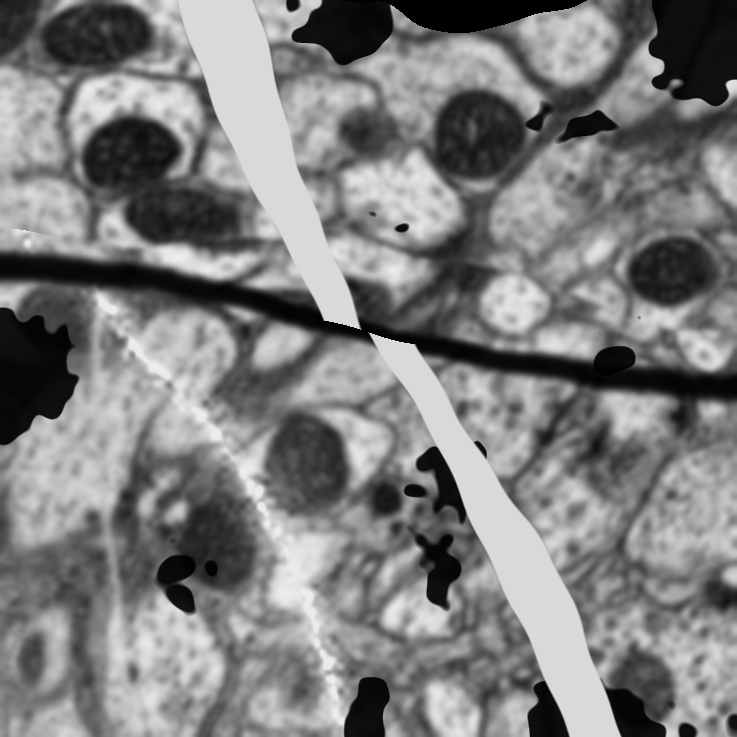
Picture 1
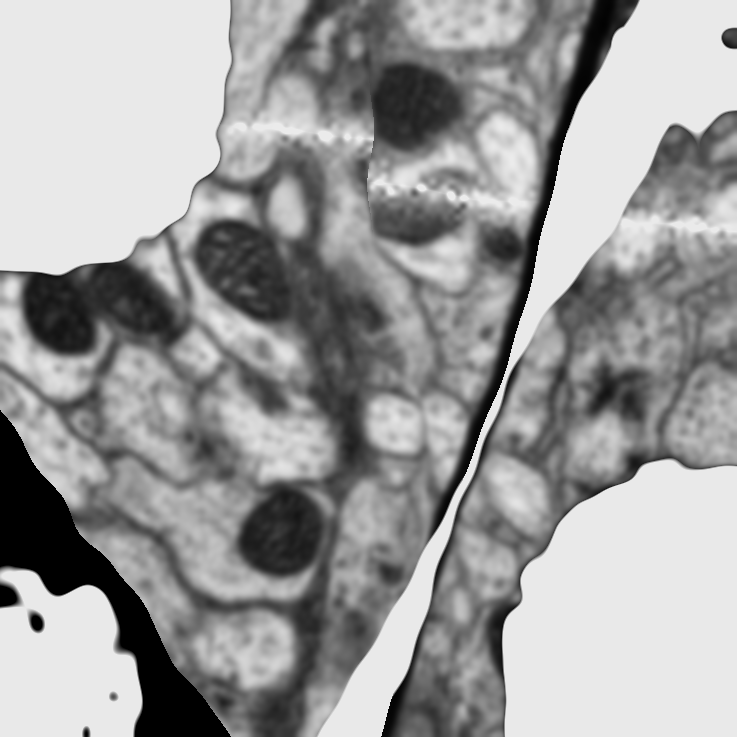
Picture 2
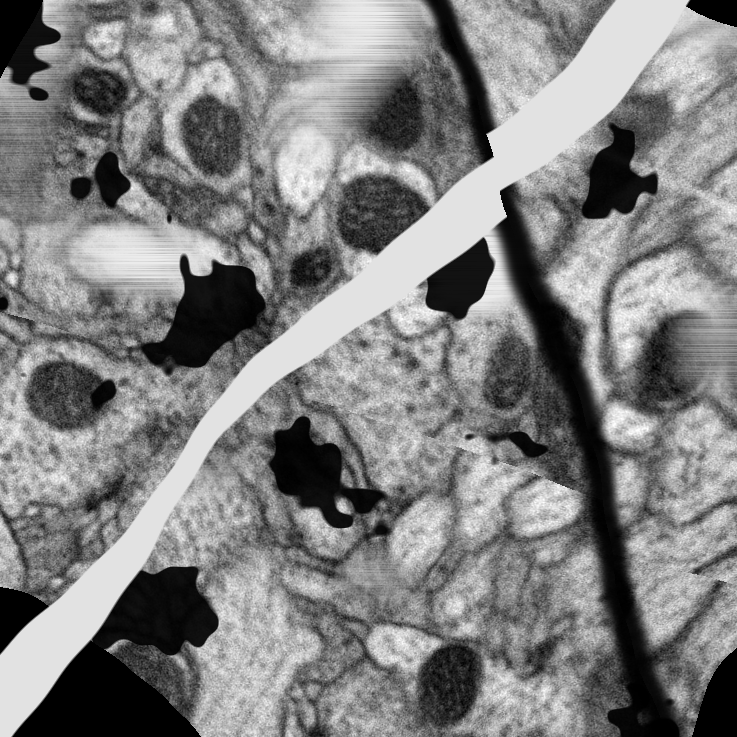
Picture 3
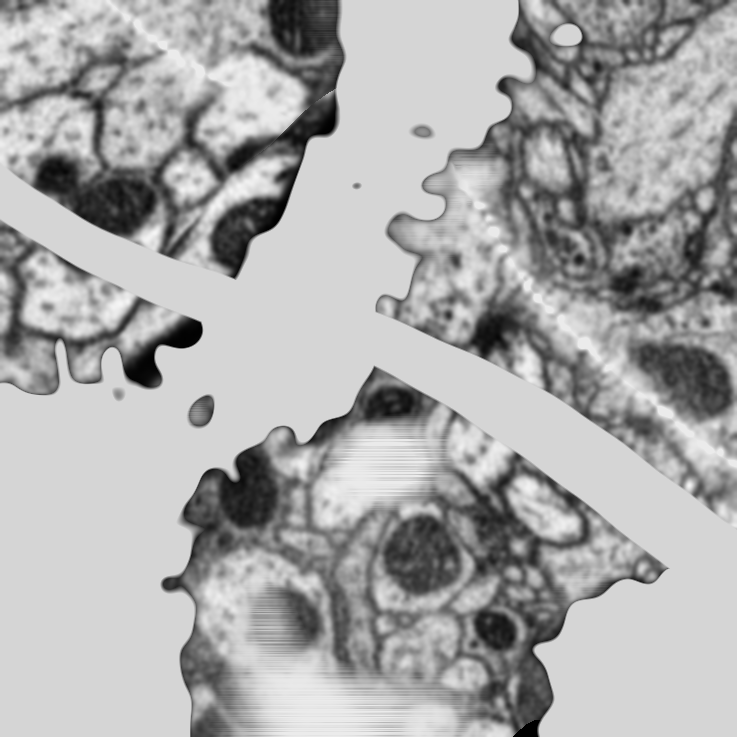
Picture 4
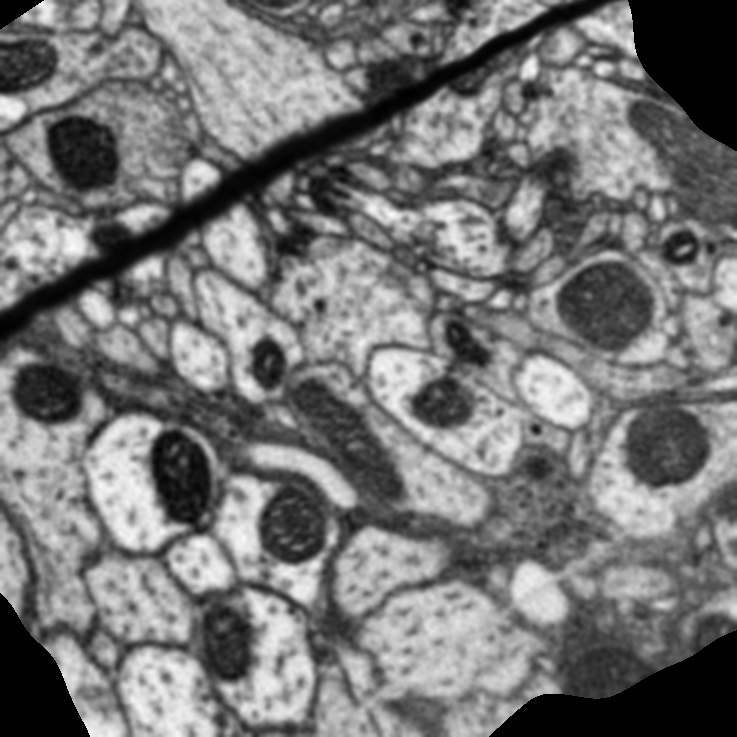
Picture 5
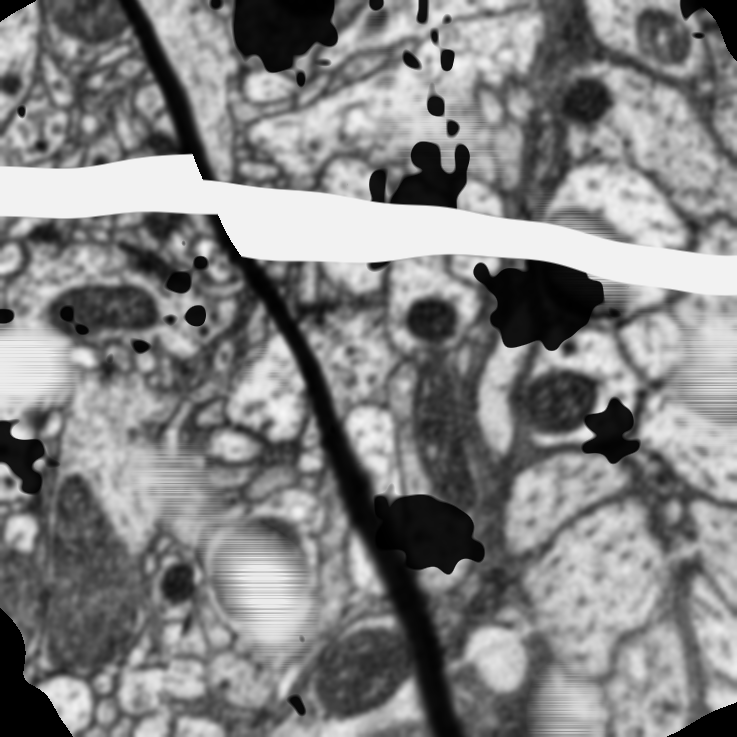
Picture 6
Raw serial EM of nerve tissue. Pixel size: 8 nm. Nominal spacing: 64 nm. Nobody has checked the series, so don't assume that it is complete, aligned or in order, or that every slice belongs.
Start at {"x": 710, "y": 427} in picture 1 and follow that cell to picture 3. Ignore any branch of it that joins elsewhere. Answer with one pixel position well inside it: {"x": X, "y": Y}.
{"x": 318, "y": 587}

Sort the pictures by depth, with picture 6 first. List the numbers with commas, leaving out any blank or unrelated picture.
6, 5, 4, 3, 2, 1

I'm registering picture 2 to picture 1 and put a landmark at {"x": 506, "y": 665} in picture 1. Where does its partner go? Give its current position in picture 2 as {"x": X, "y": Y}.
{"x": 729, "y": 265}

